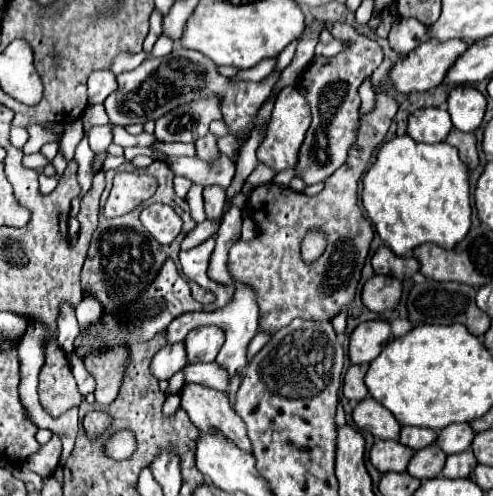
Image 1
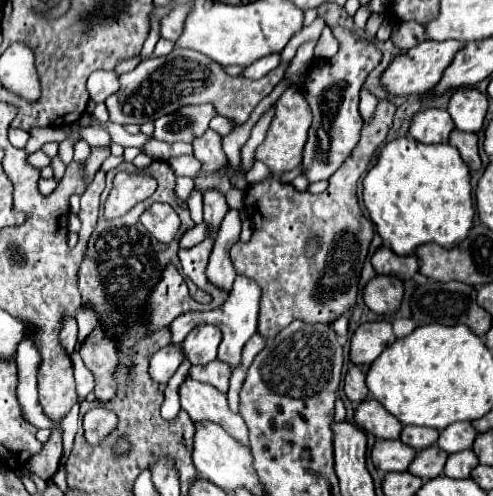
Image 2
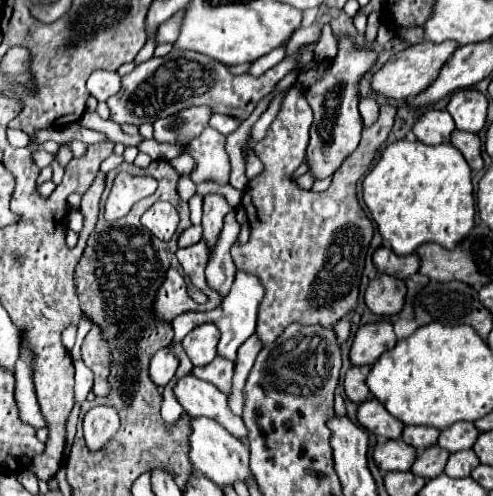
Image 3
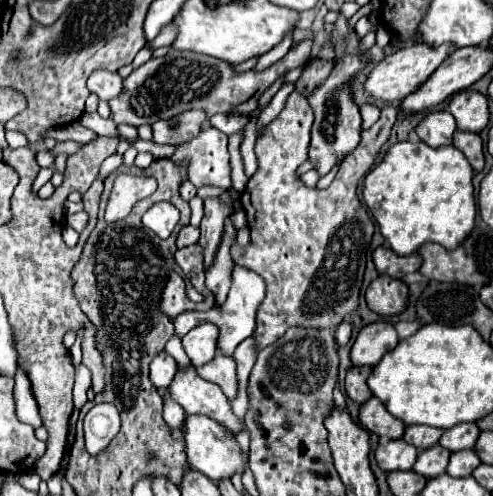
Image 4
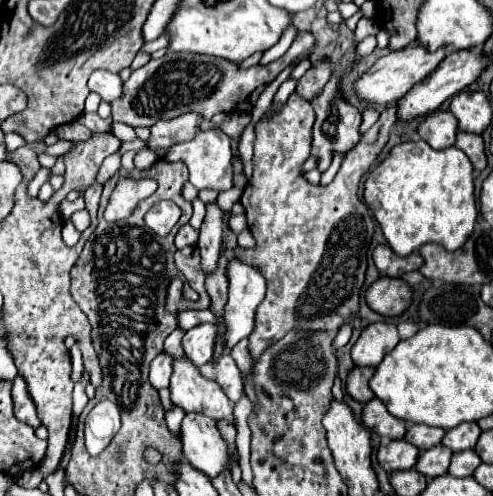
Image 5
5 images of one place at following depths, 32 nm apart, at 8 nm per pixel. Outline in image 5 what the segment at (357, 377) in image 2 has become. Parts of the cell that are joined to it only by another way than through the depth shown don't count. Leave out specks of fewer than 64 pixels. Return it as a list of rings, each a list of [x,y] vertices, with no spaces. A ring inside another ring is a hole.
[[[366,366],[366,368],[352,368],[348,378],[346,378],[346,392],[356,400],[356,402],[362,402],[366,404],[368,400],[374,398],[372,390],[368,388],[368,380],[372,378],[372,372],[374,368]]]

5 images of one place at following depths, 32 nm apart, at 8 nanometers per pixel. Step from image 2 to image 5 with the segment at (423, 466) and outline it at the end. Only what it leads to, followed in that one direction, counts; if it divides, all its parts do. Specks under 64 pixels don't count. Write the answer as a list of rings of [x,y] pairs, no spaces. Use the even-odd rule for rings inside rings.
[[[438,444],[434,448],[428,448],[428,450],[420,452],[418,462],[416,462],[416,470],[420,474],[424,474],[428,480],[432,480],[432,478],[442,476],[442,474],[448,472],[450,458],[452,458],[452,450]]]

